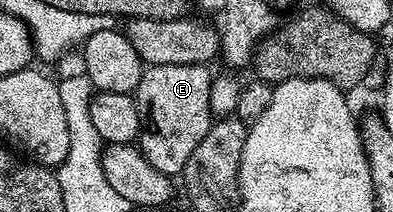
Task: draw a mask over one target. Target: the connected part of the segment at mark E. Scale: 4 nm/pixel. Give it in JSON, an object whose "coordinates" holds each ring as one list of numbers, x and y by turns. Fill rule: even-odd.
{"coordinates":[[203,64,181,66,149,66,141,73,135,93,137,109,141,111,141,152,163,174,177,178,184,173,187,158,195,154,195,146,203,142,203,134,215,119,211,110,212,71]]}

